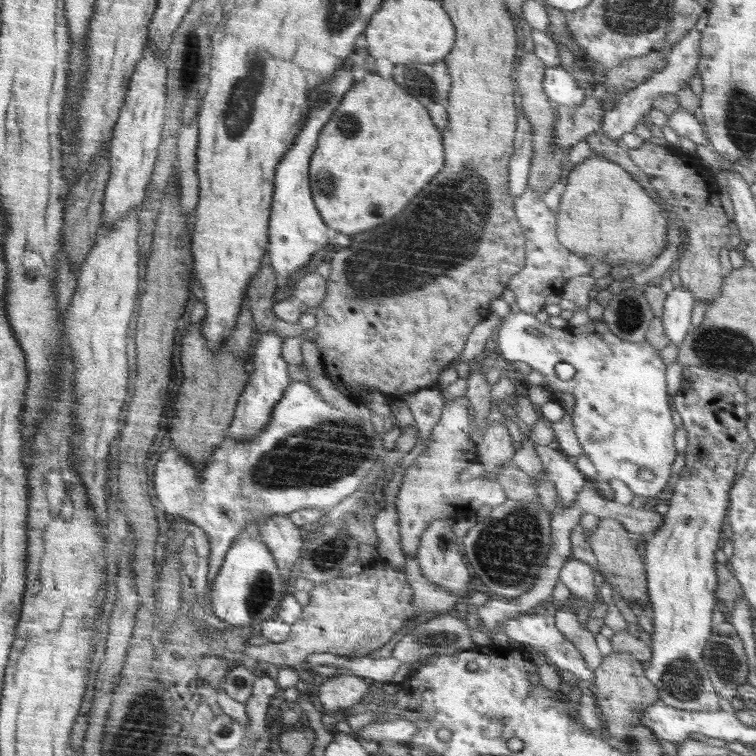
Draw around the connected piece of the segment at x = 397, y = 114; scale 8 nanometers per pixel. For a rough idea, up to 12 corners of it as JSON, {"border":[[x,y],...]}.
{"border":[[368,73],[309,184],[342,234],[396,216],[444,166],[442,134]]}

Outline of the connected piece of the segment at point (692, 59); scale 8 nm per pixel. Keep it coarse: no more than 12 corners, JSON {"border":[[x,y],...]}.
{"border":[[701,33],[666,53],[668,66],[620,96],[600,130],[621,142],[659,96],[676,94],[697,72]]}

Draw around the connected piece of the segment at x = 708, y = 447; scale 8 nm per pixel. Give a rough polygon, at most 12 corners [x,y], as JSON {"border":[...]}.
{"border":[[683,367],[685,465],[646,542],[645,676],[720,710],[702,662],[746,434],[736,378]]}

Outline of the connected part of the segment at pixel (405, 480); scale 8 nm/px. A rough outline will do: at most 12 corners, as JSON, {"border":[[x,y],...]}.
{"border":[[445,400],[395,498],[404,555],[435,520],[508,498],[498,481],[460,482],[476,462],[468,400]]}

